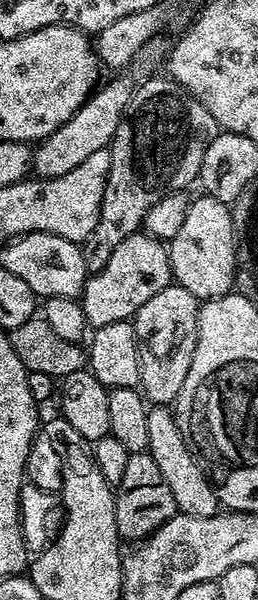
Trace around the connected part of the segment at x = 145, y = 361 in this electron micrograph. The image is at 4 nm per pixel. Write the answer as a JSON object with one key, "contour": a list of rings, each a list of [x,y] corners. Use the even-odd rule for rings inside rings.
{"contour":[[[170,285],[162,289],[162,293],[154,293],[134,316],[140,362],[139,390],[149,404],[175,404],[186,373],[190,373],[190,361],[194,361],[201,306],[201,300],[196,299],[190,289]]]}

